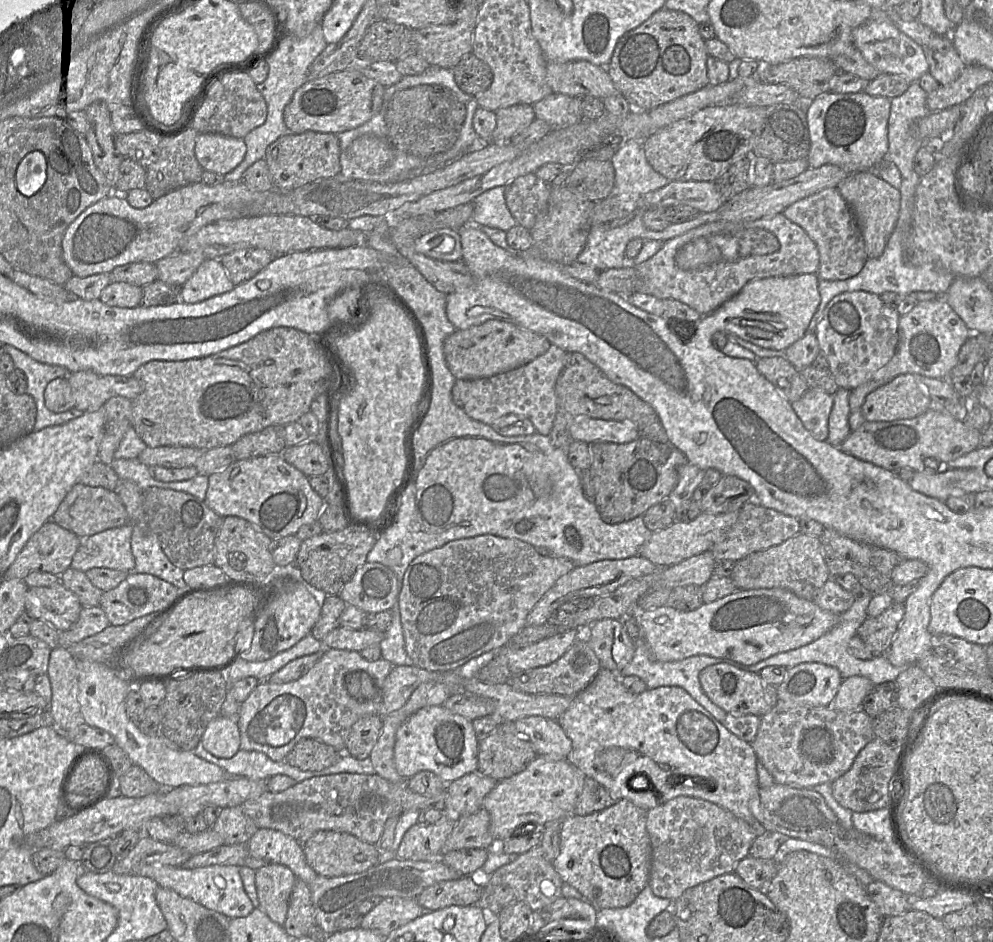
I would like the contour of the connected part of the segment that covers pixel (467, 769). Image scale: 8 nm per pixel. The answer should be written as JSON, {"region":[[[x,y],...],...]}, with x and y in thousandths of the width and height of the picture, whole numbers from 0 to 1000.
{"region":[[[431,749],[414,759],[400,775],[397,790],[397,810],[405,826],[411,827],[423,818],[434,818],[449,832],[480,818],[481,785],[475,766],[457,758],[447,749]]]}

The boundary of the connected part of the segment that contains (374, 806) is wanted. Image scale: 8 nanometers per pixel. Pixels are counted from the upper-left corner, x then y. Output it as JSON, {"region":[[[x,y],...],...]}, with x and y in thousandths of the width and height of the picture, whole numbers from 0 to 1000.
{"region":[[[340,821],[299,830],[283,841],[267,840],[241,856],[260,880],[285,883],[305,898],[322,881],[347,883],[367,894],[379,896],[393,867],[403,866],[413,859],[447,860],[448,851],[449,837],[438,845],[427,845],[415,841],[409,831],[396,831],[380,822]]]}

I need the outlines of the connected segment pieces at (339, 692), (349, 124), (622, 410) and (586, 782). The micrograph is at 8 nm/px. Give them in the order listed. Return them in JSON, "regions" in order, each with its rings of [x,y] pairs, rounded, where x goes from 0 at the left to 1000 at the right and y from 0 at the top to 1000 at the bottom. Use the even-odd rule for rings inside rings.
{"regions":[[[[326,688],[322,700],[301,721],[283,726],[262,723],[242,747],[239,759],[242,795],[264,798],[276,808],[286,808],[303,783],[316,783],[346,799],[354,771],[364,761],[382,756],[387,723],[396,709],[396,705],[386,699],[371,702],[361,691]]],[[[359,74],[336,76],[310,85],[301,92],[286,116],[286,130],[293,142],[310,139],[341,142],[360,136],[383,119],[388,92]]],[[[583,374],[571,376],[571,385],[559,408],[559,418],[561,437],[553,461],[558,475],[570,476],[575,467],[573,453],[580,443],[634,447],[645,462],[667,470],[674,468],[663,441],[656,430],[633,412],[616,406],[599,386]]],[[[587,824],[584,843],[575,861],[578,865],[592,865],[617,855],[621,849],[597,826]]]]}

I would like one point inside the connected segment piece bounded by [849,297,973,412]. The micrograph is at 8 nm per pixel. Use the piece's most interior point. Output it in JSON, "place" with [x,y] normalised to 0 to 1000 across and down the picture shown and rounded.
{"place":[938,356]}

